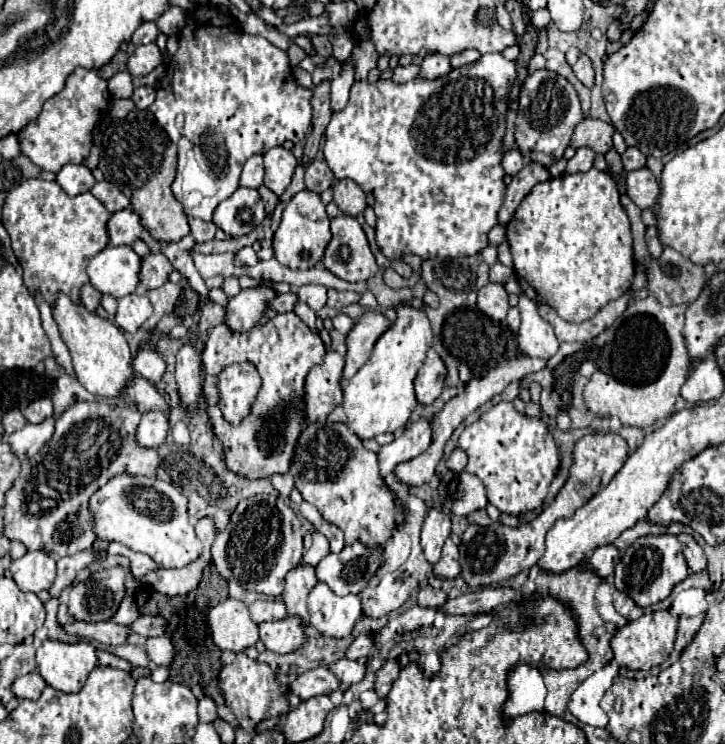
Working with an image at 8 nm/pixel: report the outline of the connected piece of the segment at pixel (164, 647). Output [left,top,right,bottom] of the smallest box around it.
[146,637,174,667]

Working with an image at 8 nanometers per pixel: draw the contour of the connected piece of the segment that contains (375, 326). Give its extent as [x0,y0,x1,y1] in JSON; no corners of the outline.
[344,311,390,379]

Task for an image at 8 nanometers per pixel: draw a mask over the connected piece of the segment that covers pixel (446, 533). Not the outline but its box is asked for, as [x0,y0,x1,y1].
[420,507,452,563]

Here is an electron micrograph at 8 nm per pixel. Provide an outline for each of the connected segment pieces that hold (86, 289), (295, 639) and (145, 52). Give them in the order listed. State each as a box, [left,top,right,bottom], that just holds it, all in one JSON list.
[[80,283,100,311],[258,617,306,653],[128,43,160,77]]

